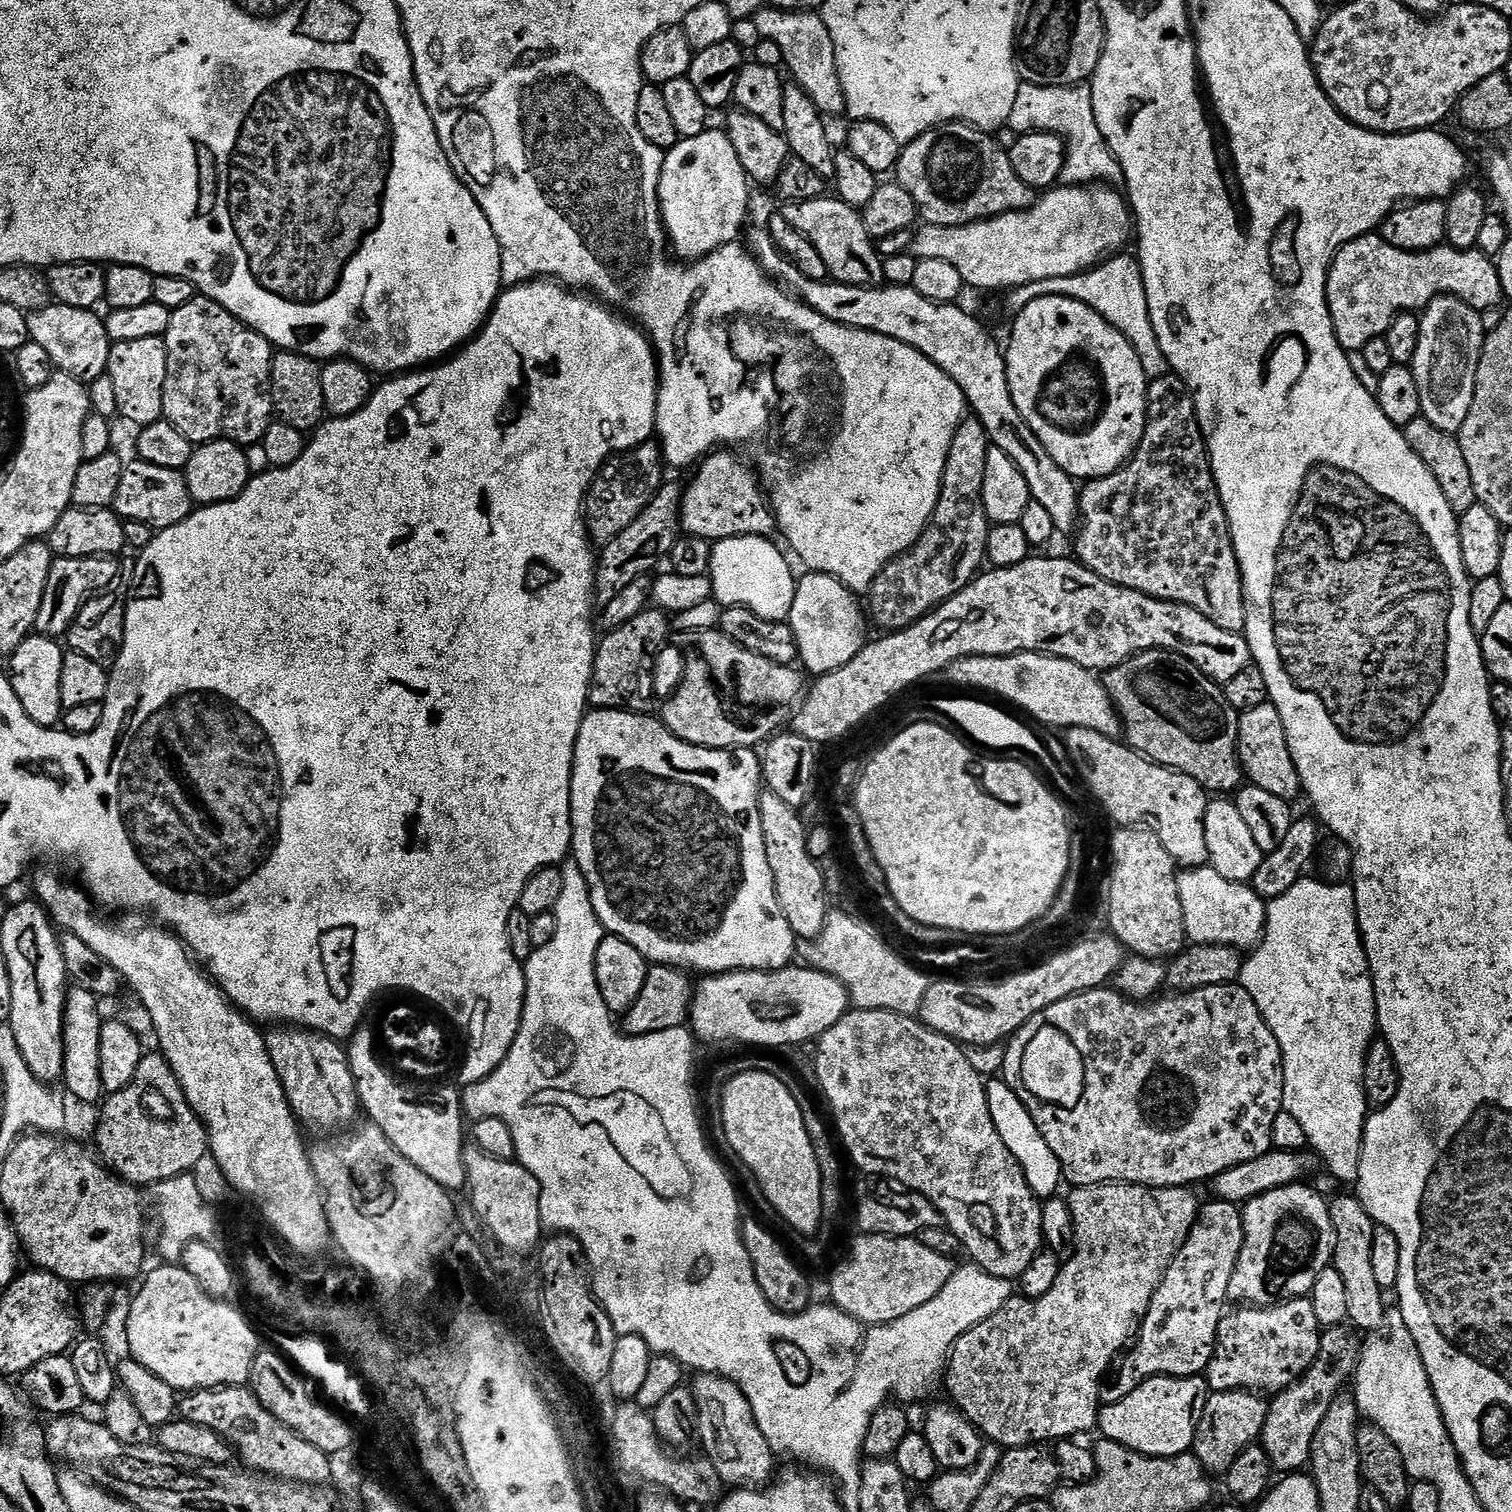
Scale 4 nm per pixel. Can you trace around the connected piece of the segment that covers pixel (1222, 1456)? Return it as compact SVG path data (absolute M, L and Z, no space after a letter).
M1212 1392L1204 1404L1196 1437L1190 1452L1196 1456L1205 1472L1223 1474L1234 1466L1234 1458L1257 1443L1264 1429L1269 1401L1256 1394L1242 1392Z

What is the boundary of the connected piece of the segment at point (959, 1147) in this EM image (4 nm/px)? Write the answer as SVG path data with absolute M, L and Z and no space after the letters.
M856 1008L845 1012L841 1020L834 1022L834 1026L830 1026L830 1030L826 1030L818 1038L814 1067L816 1067L816 1080L820 1083L820 1088L824 1091L829 1106L832 1107L833 1118L836 1119L837 1129L835 1128L835 1131L838 1133L839 1143L840 1140L844 1143L849 1158L864 1171L864 1174L872 1178L883 1178L888 1182L897 1180L898 1183L905 1184L905 1186L900 1186L927 1198L932 1207L936 1209L939 1219L941 1221L944 1219L948 1223L947 1231L959 1238L961 1249L972 1255L971 1263L975 1267L981 1268L983 1272L988 1272L990 1275L998 1277L999 1280L1011 1281L1014 1274L1026 1270L1026 1266L1030 1266L1030 1262L1034 1262L1034 1258L1042 1250L1044 1244L1041 1201L1030 1190L1020 1167L1016 1165L1016 1160L1010 1154L1010 1150L1006 1150L1006 1142L1002 1142L1002 1134L998 1134L998 1130L990 1118L988 1089L985 1081L976 1073L974 1066L970 1066L968 1052L961 1045L937 1032L929 1031L924 1024L920 1023L919 1019L911 1016L899 1016L896 1012Z

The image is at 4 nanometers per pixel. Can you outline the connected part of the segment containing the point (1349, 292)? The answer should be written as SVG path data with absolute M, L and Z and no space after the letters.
M1361 238L1339 248L1328 267L1330 318L1334 322L1338 342L1349 354L1359 353L1366 342L1370 342L1375 336L1383 336L1395 316L1402 312L1419 313L1425 304L1438 296L1462 298L1464 303L1481 313L1489 306L1499 305L1504 300L1504 291L1502 282L1496 280L1496 265L1490 262L1489 257L1480 255L1476 250L1461 250L1451 246L1431 248L1423 254L1409 254L1392 248L1390 242L1385 240Z

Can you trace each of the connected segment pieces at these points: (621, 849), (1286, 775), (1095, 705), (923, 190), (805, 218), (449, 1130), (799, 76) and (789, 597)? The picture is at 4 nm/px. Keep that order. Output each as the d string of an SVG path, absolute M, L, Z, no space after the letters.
M598 708L589 711L580 724L578 742L574 750L574 762L572 763L572 850L571 855L578 862L582 874L586 878L586 886L590 888L590 902L594 906L594 914L600 919L605 933L622 938L634 946L644 955L646 961L656 966L665 968L678 968L689 970L693 968L700 974L719 974L721 972L773 972L779 968L787 968L793 963L798 952L798 937L790 930L790 922L782 914L778 906L778 898L774 890L774 874L770 874L770 862L766 862L766 842L762 838L762 818L760 817L760 793L762 791L762 773L760 770L761 757L750 748L703 748L687 744L684 740L679 740L676 735L668 729L668 725L659 719L651 720L648 714L641 714L631 710L621 710L619 708Z
M1272 703L1254 706L1254 710L1243 713L1240 716L1238 726L1238 742L1236 750L1240 753L1240 767L1248 784L1256 784L1262 790L1270 790L1270 794L1278 794L1283 800L1295 801L1295 796L1301 795L1300 775L1294 766L1294 758L1290 754L1286 730L1282 726L1282 718Z
M1019 652L1009 656L971 656L954 662L946 669L946 677L952 684L957 684L960 690L977 688L980 692L993 692L1012 704L1017 704L1024 712L1029 712L1036 720L1044 724L1053 724L1059 730L1069 728L1085 728L1098 730L1103 736L1115 737L1121 731L1120 717L1112 707L1112 699L1103 686L1101 677L1097 673L1078 666L1069 660L1057 656L1044 656L1040 652Z
M963 122L941 124L939 128L931 128L926 134L903 145L894 176L904 187L906 194L914 198L919 219L924 224L934 226L962 226L1007 212L1026 212L1038 199L1037 193L1030 186L1026 186L1026 182L1018 178L1018 174L1014 174L1008 153L999 148L995 138Z
M839 198L828 199L788 202L783 205L782 214L798 234L806 234L806 238L810 238L810 246L818 250L822 262L826 262L829 277L835 283L871 288L881 279L882 257L866 230L863 215Z
M357 1027L346 1044L348 1065L354 1074L356 1095L361 1109L368 1111L367 1119L381 1128L382 1134L426 1178L433 1179L447 1190L464 1188L464 1150L466 1147L466 1117L462 1111L462 1096L452 1088L436 1088L433 1092L419 1092L399 1084L372 1053L374 1036Z
M761 8L754 17L756 36L774 42L782 50L787 71L792 71L795 87L801 88L810 102L825 117L844 116L844 95L830 31L819 14L812 10L785 12L783 8Z
M739 536L712 544L708 576L717 604L724 608L749 608L758 618L769 622L787 621L794 606L797 577L792 577L788 560L767 536Z

